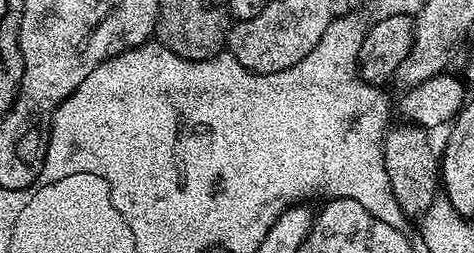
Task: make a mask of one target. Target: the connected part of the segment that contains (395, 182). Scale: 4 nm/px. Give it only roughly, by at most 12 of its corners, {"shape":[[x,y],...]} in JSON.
{"shape":[[399,122],[382,141],[384,170],[407,217],[440,192],[431,133]]}

